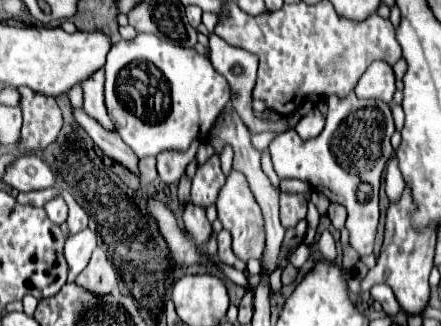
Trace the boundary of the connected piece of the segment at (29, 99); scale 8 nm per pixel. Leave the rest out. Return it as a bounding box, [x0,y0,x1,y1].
[18,88,62,150]

